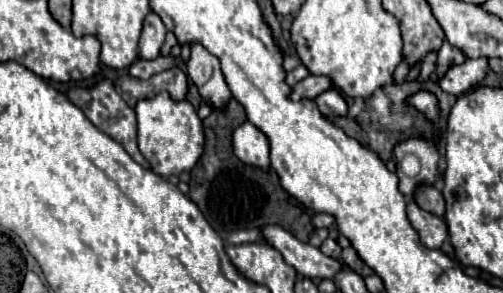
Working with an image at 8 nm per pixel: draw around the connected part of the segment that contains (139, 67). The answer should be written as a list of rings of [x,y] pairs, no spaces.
[[[158,57],[154,61],[144,61],[144,59],[138,59],[130,65],[130,75],[136,77],[136,79],[150,79],[152,75],[168,69],[174,65],[174,57]]]

